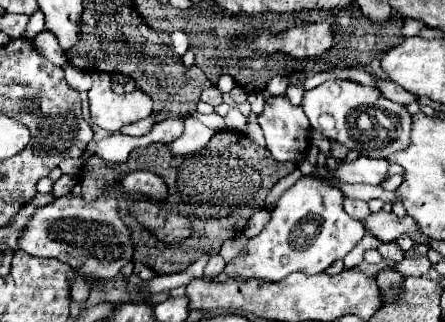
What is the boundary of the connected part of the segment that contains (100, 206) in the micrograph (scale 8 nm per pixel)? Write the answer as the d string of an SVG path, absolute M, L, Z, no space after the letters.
M137 170L137 172L127 172L121 180L113 182L111 186L105 186L101 196L95 198L93 202L85 202L81 196L69 192L61 198L55 198L55 202L35 210L35 214L27 220L27 226L21 230L17 246L19 250L31 256L43 256L43 258L49 256L67 262L83 276L115 278L119 276L121 268L133 260L135 254L131 228L119 216L119 202L123 196L131 198L141 196L149 202L165 204L169 190L163 178L159 178L157 174L147 170Z

